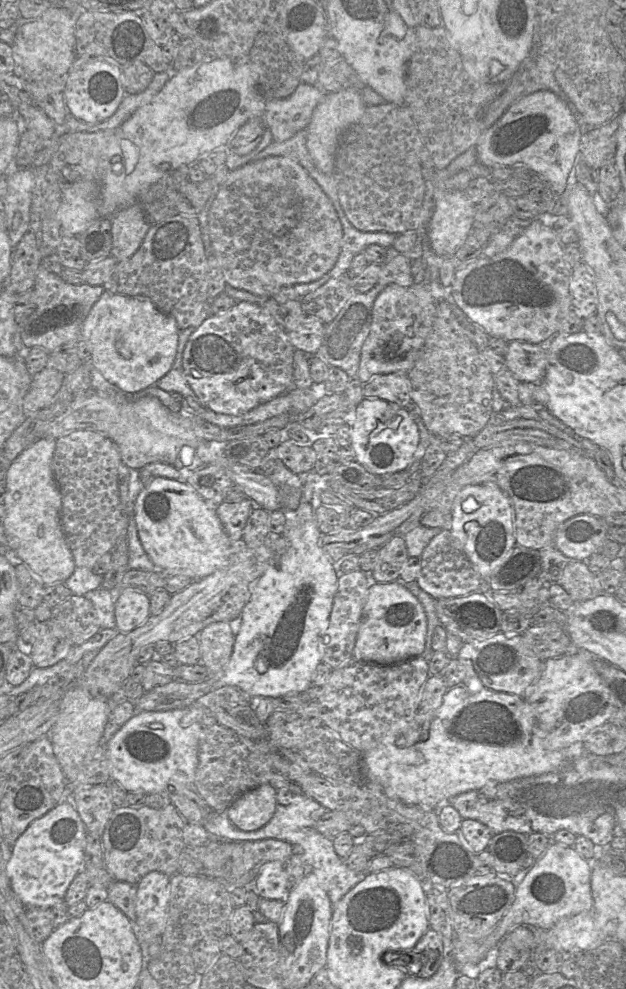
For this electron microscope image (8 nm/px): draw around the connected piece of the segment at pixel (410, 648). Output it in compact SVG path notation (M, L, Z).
M401 581L371 582L363 607L353 658L389 665L420 656L425 649L427 618L419 600Z

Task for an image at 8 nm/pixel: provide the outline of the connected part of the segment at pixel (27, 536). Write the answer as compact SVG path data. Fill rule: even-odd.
M39 437L26 447L10 464L5 478L5 519L3 522L8 549L17 561L23 561L41 577L43 585L65 583L73 574L76 564L70 547L65 539L61 525L61 493L54 478L52 461L55 451L55 440L50 437Z

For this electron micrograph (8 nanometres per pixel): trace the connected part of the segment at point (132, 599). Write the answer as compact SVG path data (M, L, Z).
M123 588L116 593L116 628L128 633L142 626L151 616L150 596L136 588Z

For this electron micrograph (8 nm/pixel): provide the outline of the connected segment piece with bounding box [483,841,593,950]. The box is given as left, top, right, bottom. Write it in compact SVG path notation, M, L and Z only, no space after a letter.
M552 841L516 887L512 905L483 942L490 950L498 947L506 935L519 926L548 930L565 918L592 911L590 877L591 868L587 860L582 858L572 846Z

